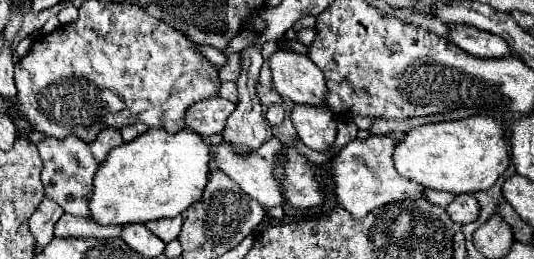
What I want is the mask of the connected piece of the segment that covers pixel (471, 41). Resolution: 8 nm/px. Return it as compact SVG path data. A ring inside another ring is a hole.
M467 25L453 27L449 41L455 43L459 49L467 51L469 55L481 59L501 59L511 55L511 47L503 37L487 31L477 31L475 27L467 27Z

